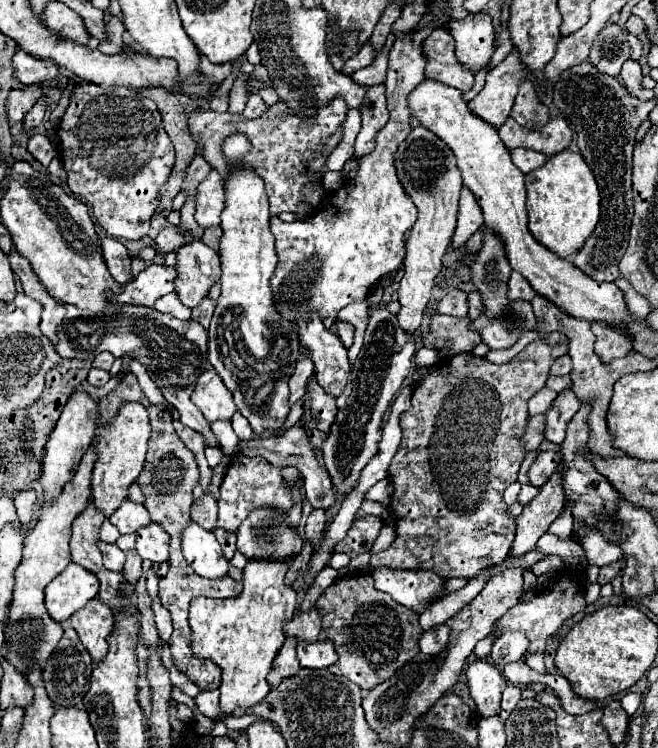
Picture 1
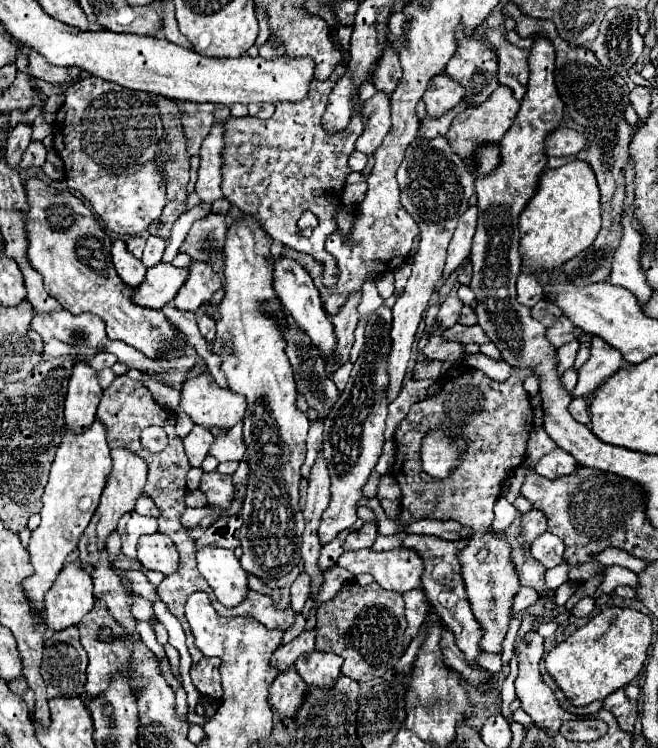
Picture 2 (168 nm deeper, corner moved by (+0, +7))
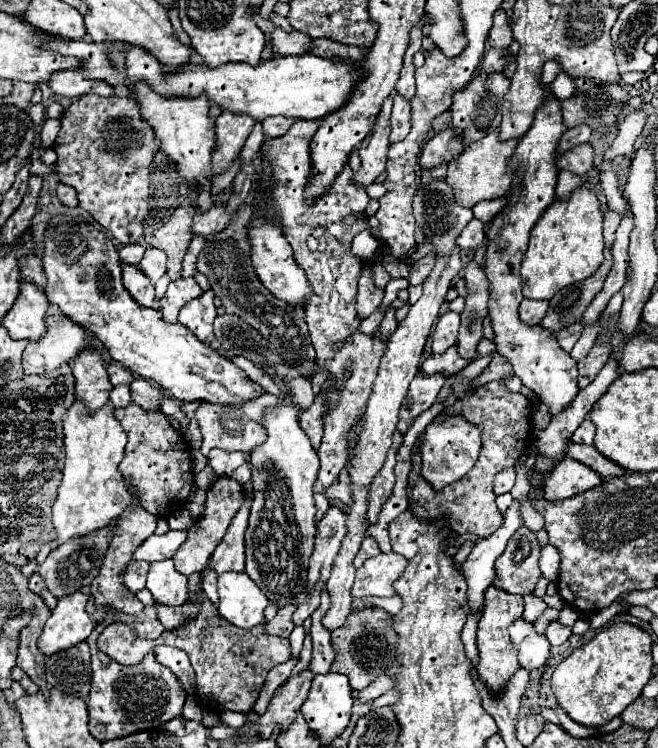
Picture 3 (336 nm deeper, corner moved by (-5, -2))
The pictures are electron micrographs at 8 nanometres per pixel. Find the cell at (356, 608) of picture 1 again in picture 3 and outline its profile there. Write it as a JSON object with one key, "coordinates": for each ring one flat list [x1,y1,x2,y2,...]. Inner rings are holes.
{"coordinates":[[382,608,362,610,358,614,350,614,346,622,332,632,332,646,336,652,336,660,332,670,346,674,350,680,352,690,366,688,372,680,384,674,386,666,394,662,394,642,396,642,394,628,390,626,390,614]]}

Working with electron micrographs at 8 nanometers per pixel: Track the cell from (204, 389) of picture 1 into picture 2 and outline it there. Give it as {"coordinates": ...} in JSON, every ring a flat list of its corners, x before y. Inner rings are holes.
{"coordinates":[[201,373,201,375,195,375,191,379,185,381,183,385,183,391,181,391,181,401,177,412,187,413,195,423,203,425,203,427,211,427,211,425,217,425,217,427,227,427,231,429,237,421,243,419,245,415,245,397,241,397,239,393,233,393,231,389,223,389,215,383,213,375,211,373]]}

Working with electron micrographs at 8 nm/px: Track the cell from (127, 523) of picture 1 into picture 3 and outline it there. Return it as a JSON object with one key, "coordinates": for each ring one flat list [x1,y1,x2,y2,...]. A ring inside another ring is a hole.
{"coordinates":[[168,530,166,534,158,536,152,534,134,554,134,560,146,560,146,562,158,562,174,558,178,548,186,542,186,530]]}

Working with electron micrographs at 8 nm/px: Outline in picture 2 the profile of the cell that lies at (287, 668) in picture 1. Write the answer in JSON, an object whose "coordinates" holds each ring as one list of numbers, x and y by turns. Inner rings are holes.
{"coordinates":[[295,667,283,669,269,687,269,705,287,719,293,719,297,705,301,705,307,683,301,679]]}

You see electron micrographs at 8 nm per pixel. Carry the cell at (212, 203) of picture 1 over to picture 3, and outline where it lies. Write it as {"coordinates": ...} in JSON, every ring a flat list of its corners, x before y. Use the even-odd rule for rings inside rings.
{"coordinates":[[222,112,216,118,216,136,218,136,218,148,212,158,214,172,224,172,234,162,238,152,242,150,248,134,254,128,254,118,246,114,230,114]]}

